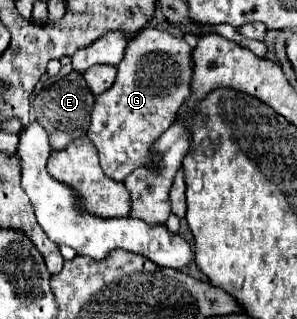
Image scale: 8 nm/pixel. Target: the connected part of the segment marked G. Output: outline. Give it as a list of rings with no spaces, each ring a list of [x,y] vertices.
[[[146,27],[136,37],[130,39],[124,51],[124,59],[118,65],[118,75],[114,85],[96,97],[96,103],[92,109],[92,125],[88,129],[88,139],[98,149],[100,167],[110,179],[122,181],[136,167],[146,165],[152,143],[176,121],[178,109],[184,105],[184,101],[190,95],[190,85],[192,85],[190,55],[192,55],[190,45],[180,35],[174,35],[166,29]]]

